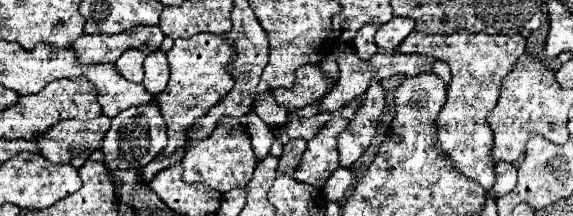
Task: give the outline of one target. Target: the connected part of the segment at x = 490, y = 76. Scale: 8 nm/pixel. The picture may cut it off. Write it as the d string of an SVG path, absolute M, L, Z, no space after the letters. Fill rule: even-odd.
M457 29L451 35L427 35L413 31L409 37L397 47L399 53L417 53L431 55L443 59L451 67L451 81L447 85L447 101L437 117L437 139L441 143L443 153L451 159L453 167L471 177L485 189L493 187L493 159L489 155L493 145L493 133L487 125L489 111L497 105L501 79L517 59L525 51L523 35L487 35L487 33L469 33L465 29Z

